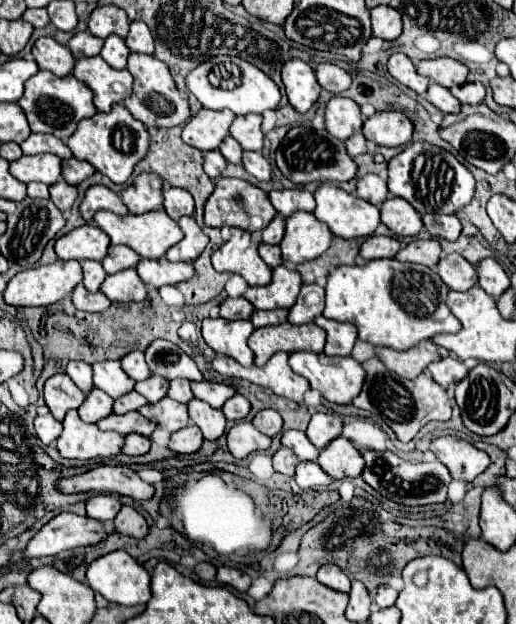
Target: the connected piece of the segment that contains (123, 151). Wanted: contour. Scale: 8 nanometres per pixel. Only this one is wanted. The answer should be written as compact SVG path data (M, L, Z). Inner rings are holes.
M115 104L109 114L97 112L95 116L81 120L77 124L77 130L73 132L73 136L67 140L67 146L71 148L71 152L77 160L87 160L101 174L111 178L115 184L127 182L135 164L139 164L147 156L149 144L151 144L151 138L149 138L145 124L141 124L137 118L133 118L131 112L127 108L123 108L123 104Z

